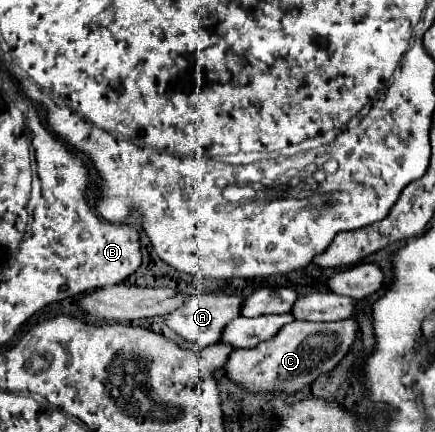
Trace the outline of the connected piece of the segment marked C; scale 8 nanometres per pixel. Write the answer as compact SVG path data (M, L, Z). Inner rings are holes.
M353 317L335 323L293 321L285 325L277 333L277 337L263 341L253 349L235 349L225 365L225 371L229 379L243 385L247 391L293 395L309 387L321 373L327 373L333 367L337 367L337 363L349 353L349 347L357 337L357 331L359 327Z

